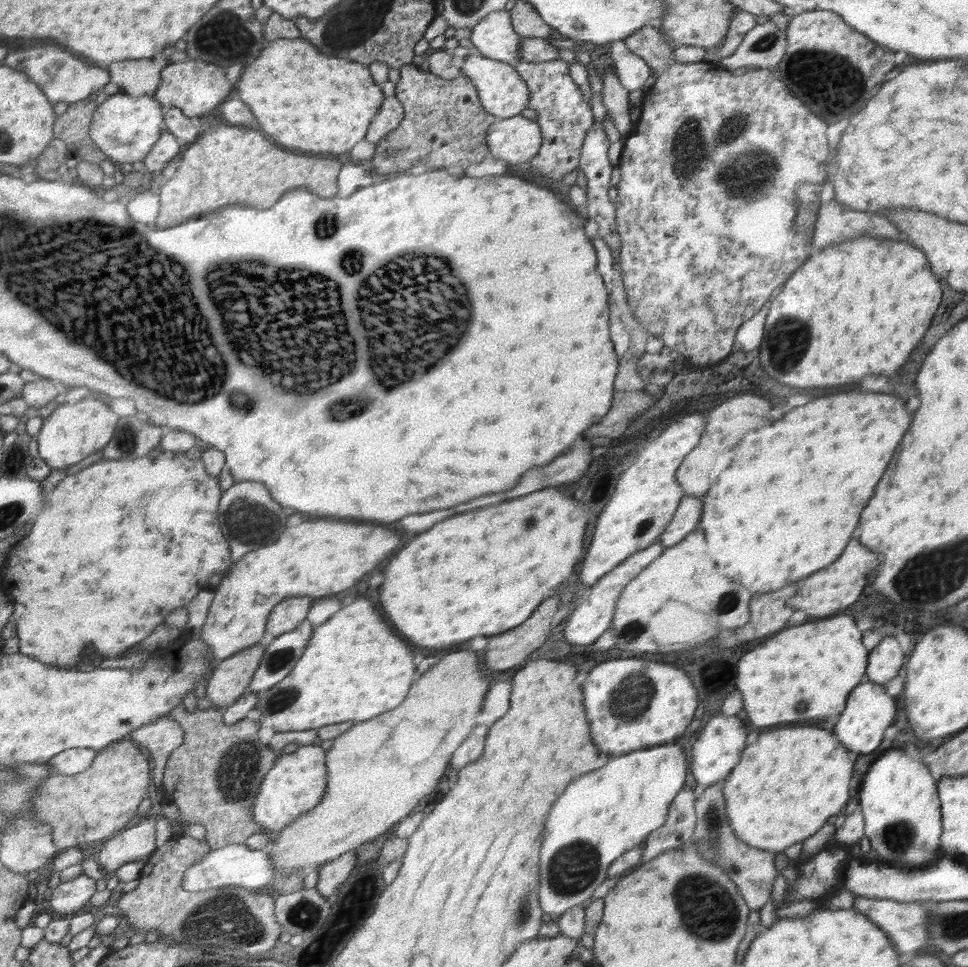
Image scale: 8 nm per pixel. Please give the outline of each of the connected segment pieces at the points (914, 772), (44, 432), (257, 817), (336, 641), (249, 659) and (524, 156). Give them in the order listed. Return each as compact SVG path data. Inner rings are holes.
M890 750L882 754L868 770L862 790L858 794L858 802L863 821L865 822L865 837L872 845L872 853L888 860L887 866L908 871L910 864L928 864L940 852L940 834L943 834L943 814L940 814L940 801L936 792L936 780L930 769L902 750Z
M86 398L78 404L65 402L44 420L43 429L37 434L39 456L58 470L74 466L98 450L105 450L111 444L120 420L120 416L98 398Z
M303 745L280 760L267 773L253 804L253 819L262 826L278 832L297 818L315 808L323 800L327 787L328 771L324 766L324 749L316 745Z
M358 598L350 606L342 608L338 614L314 629L311 640L308 654L299 658L300 666L296 666L296 674L292 674L292 678L285 678L284 682L280 681L280 686L257 693L256 709L262 714L258 721L264 728L286 732L317 729L349 720L358 723L396 708L406 698L416 672L412 652L398 636L394 636L370 600Z
M256 644L218 663L207 686L207 696L217 708L227 708L236 704L240 697L248 692L265 649L266 646Z
M522 115L496 118L487 134L487 146L494 158L517 166L526 164L538 154L542 137L540 125L535 120Z

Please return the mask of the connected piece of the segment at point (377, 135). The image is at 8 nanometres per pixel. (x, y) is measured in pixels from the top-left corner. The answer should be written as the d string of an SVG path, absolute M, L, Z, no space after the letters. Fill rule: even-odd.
M388 96L371 122L366 140L374 144L380 142L382 137L395 130L404 117L404 107L401 102L396 97Z

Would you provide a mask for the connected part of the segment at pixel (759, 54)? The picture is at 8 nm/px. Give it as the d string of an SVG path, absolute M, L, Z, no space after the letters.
M768 21L758 24L745 32L738 48L728 57L720 60L718 64L729 71L742 66L750 68L776 68L782 61L786 48L786 33L776 24Z

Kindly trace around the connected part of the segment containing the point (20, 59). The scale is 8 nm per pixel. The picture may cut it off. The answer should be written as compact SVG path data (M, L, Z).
M38 46L32 50L18 50L6 58L4 64L22 70L44 86L48 90L48 96L54 103L66 102L71 104L86 101L111 83L111 70L107 66L101 66L80 60L74 54L56 48L56 46Z

